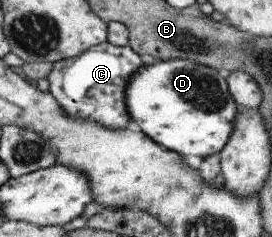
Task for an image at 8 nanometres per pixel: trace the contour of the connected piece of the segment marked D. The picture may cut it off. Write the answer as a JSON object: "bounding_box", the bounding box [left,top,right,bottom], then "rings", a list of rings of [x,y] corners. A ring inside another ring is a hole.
{"bounding_box":[126,59,238,162],"rings":[[[188,59],[160,60],[144,65],[130,77],[126,105],[134,127],[170,151],[196,162],[221,153],[238,119],[238,104],[227,79],[215,68]]]}

